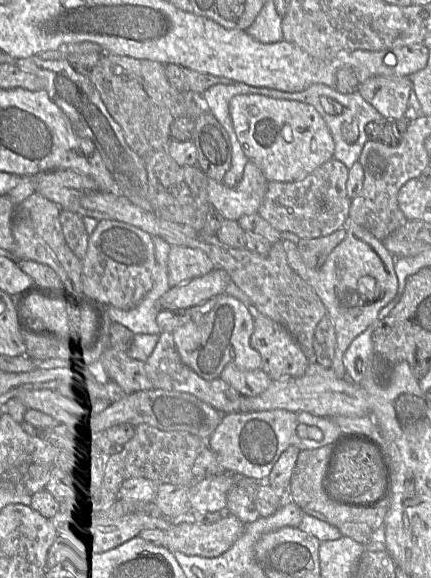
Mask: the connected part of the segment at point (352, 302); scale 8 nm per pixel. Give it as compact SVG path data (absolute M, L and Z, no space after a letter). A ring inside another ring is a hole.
M348 221L345 227L345 238L331 251L324 264L318 269L311 269L305 265L296 244L288 240L281 241L288 265L313 288L325 306L326 315L333 322L336 345L330 369L340 379L346 373L343 366L345 351L358 335L376 321L379 311L394 299L398 289L398 279L394 270L396 258L385 248L382 241L352 221ZM365 276L376 280L375 302L366 299L359 287L359 280Z

